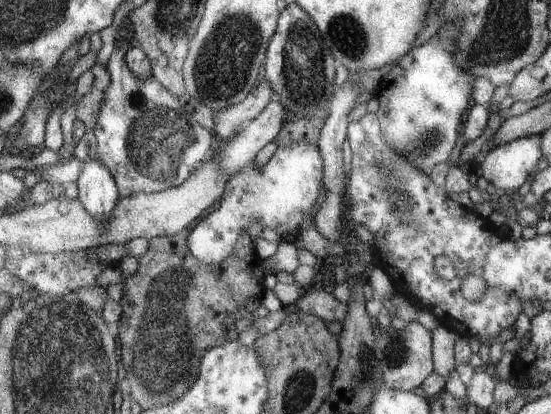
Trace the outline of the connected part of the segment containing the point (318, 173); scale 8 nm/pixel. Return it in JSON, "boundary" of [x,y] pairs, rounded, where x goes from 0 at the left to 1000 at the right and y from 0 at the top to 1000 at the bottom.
{"boundary":[[[539,338],[528,343],[528,353],[503,353],[475,399],[456,386],[434,415],[414,425],[394,507],[376,517],[343,560],[339,580],[347,614],[376,638],[401,633],[419,614],[430,568],[443,563],[459,536],[468,536],[474,551],[499,556],[505,572],[528,558],[512,577],[530,585],[546,556],[568,546],[557,527],[579,471],[584,425],[583,374],[564,343]]]}

